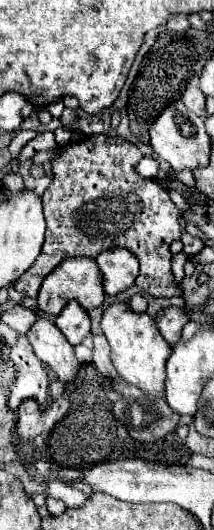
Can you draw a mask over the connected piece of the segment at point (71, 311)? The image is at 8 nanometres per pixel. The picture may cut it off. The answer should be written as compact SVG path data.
M68 301L68 305L56 317L56 327L64 333L70 345L80 345L82 339L90 335L90 317L76 301Z

